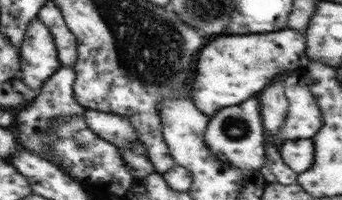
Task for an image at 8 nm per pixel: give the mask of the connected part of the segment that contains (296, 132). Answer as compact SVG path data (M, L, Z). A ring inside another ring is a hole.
M295 71L283 80L285 97L288 99L287 117L281 125L279 135L273 136L274 143L283 144L285 140L312 138L323 127L323 114L315 96L311 94L305 71Z

